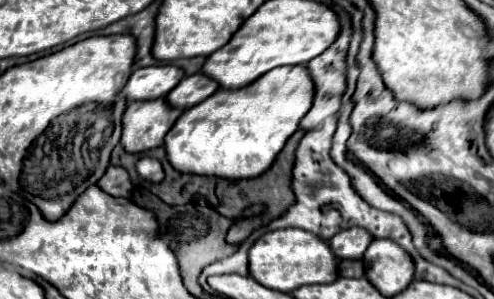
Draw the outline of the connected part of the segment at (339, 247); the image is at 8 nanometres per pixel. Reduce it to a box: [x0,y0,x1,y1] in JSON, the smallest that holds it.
[329,227,373,259]

